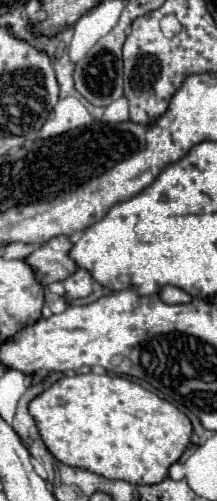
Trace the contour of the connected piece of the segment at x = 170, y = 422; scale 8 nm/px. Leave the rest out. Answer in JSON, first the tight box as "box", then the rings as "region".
{"box":[29,372,193,484],"region":[[[95,372],[59,378],[53,386],[29,402],[29,414],[35,418],[47,450],[59,462],[101,474],[111,480],[127,480],[131,484],[157,484],[167,478],[169,466],[181,458],[193,432],[189,418],[167,400],[127,378]]]}

